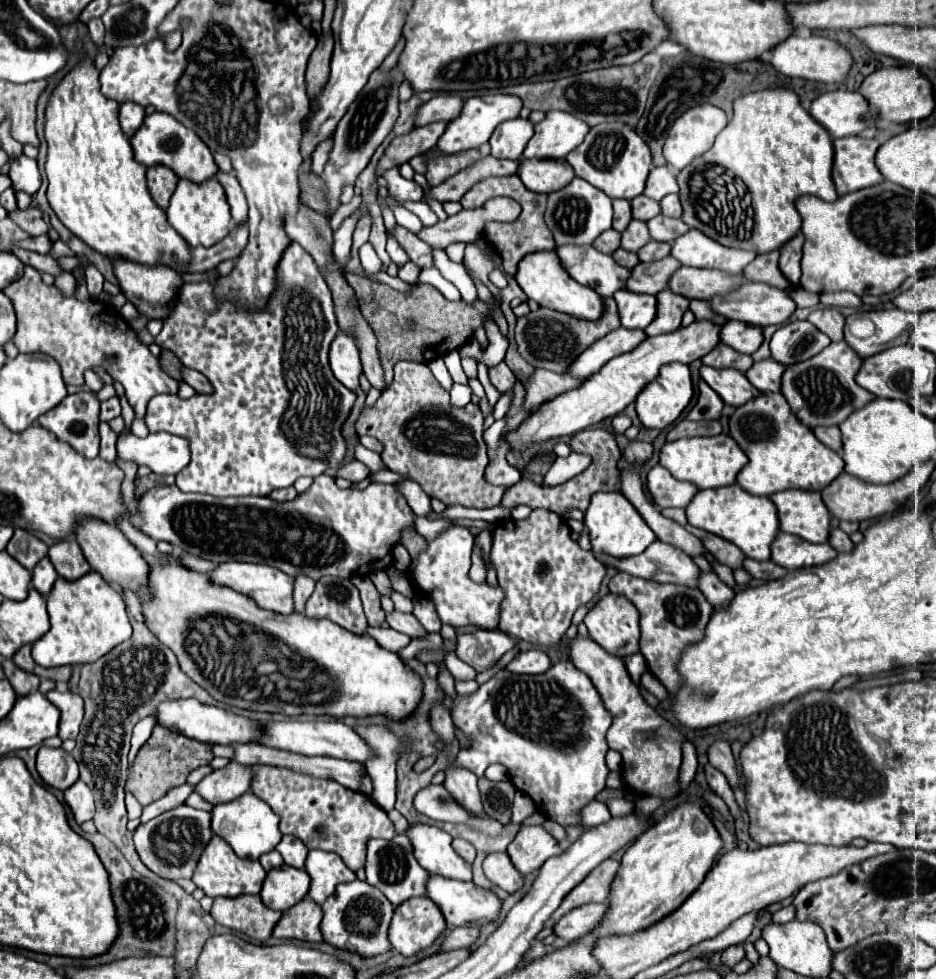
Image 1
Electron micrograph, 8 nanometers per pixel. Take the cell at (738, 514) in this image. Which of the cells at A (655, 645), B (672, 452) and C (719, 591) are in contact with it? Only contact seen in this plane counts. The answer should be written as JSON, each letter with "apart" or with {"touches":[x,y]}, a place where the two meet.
{"A":"apart","B":{"touches":[717,487]},"C":"apart"}

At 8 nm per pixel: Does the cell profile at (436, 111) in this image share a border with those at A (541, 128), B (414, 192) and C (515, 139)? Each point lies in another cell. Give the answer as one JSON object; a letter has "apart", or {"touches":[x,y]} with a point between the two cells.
{"A":"apart","B":"apart","C":"apart"}

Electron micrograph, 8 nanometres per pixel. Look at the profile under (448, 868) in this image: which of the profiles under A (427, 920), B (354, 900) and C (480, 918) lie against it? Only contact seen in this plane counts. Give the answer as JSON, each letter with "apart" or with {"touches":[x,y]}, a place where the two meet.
{"A":"apart","B":"apart","C":{"touches":[451,878]}}

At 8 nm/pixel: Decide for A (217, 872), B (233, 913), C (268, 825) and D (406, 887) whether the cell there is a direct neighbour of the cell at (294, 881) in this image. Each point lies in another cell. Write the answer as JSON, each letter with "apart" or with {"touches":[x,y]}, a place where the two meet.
{"A":{"touches":[262,883]},"B":{"touches":[269,907]},"C":"apart","D":"apart"}

